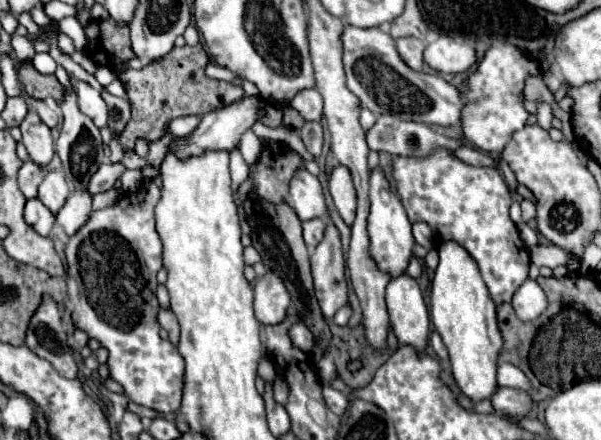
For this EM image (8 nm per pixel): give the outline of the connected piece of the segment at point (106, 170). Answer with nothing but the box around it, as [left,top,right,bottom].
[89,162,125,194]

